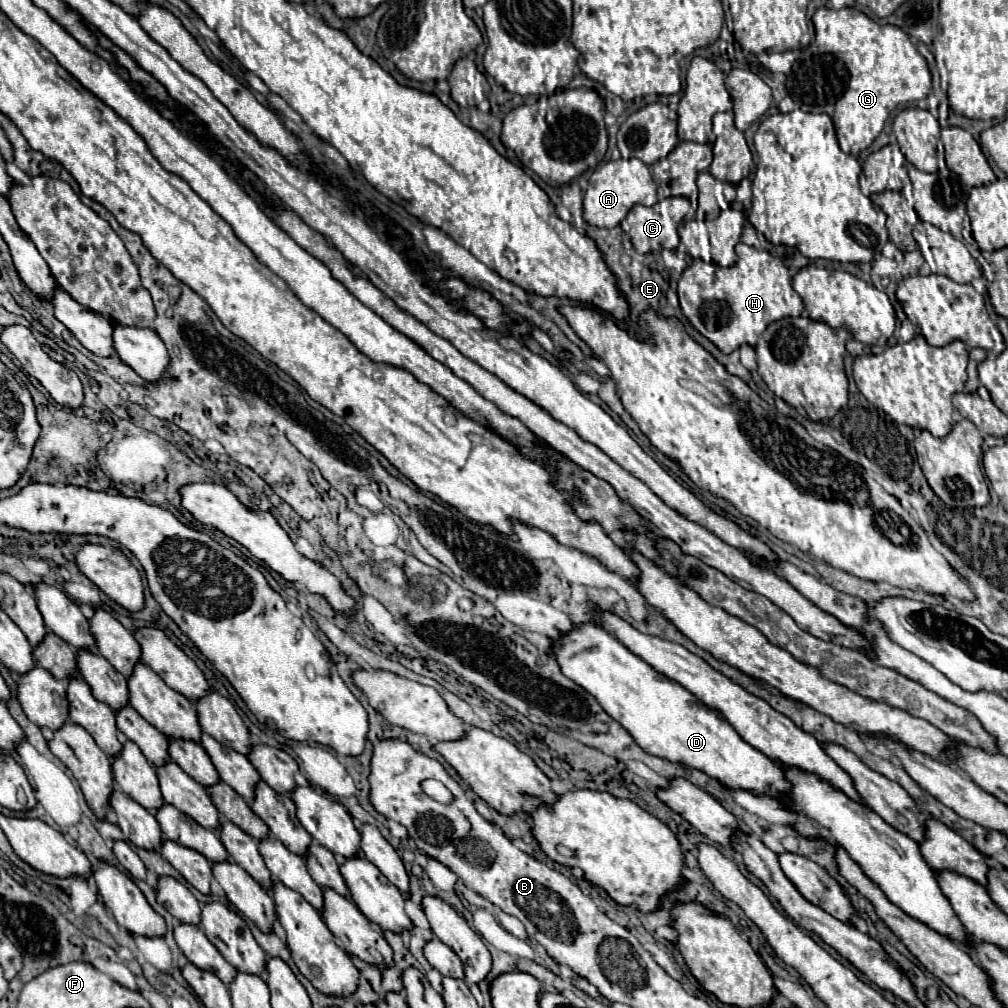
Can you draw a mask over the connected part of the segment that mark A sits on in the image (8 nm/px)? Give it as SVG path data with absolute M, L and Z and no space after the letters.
M638 158L610 160L600 168L596 168L596 172L590 176L588 182L590 186L584 194L584 220L598 228L618 226L626 218L628 210L636 204L652 206L658 202L657 187L652 180L650 168Z

